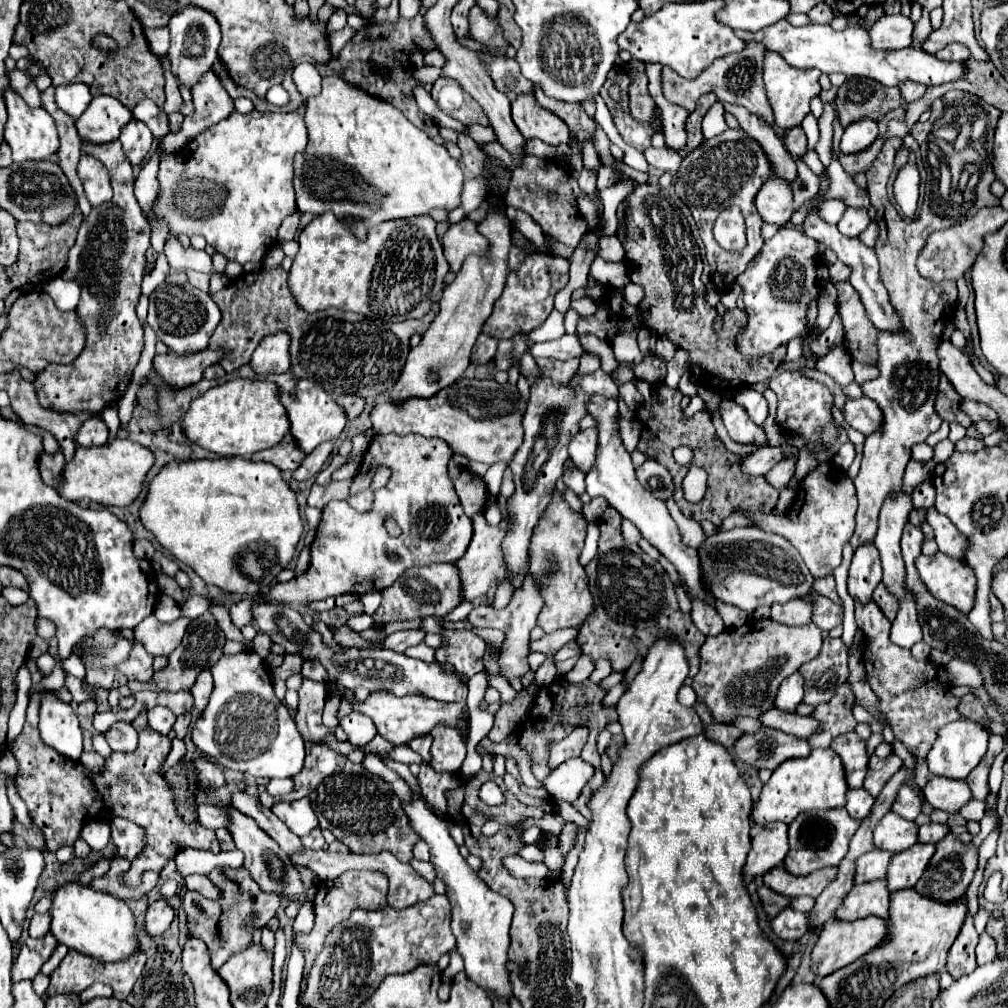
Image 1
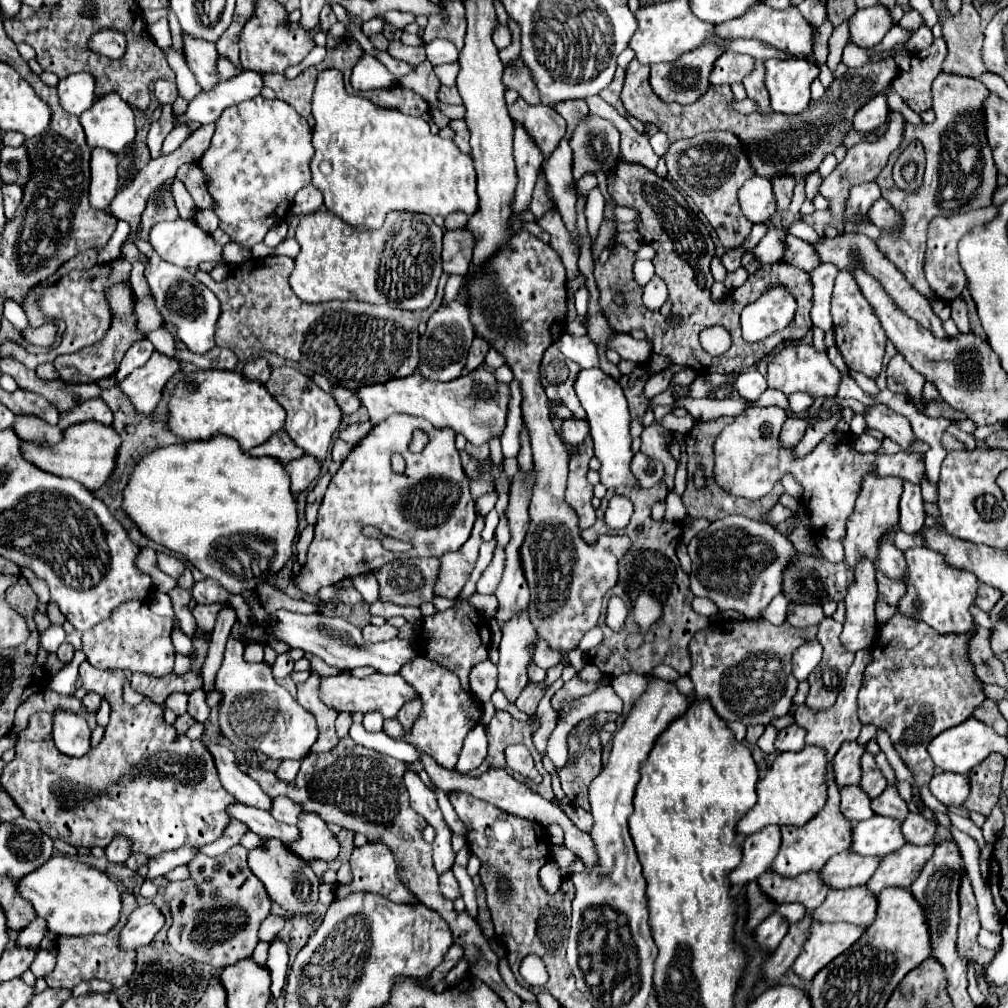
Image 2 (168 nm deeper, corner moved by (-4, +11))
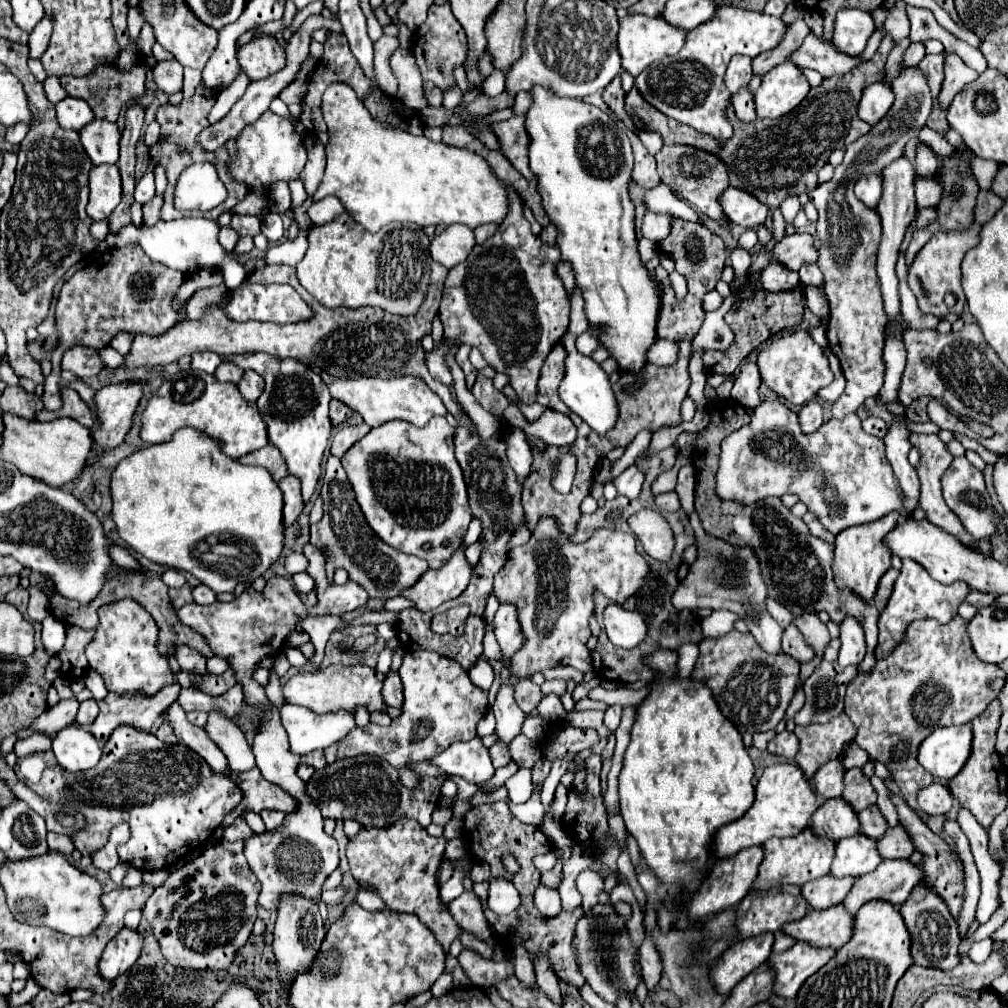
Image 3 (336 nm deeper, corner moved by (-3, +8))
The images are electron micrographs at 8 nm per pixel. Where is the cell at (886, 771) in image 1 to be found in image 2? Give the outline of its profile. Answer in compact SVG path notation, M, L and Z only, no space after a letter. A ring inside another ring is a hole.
M865 753L861 757L861 769L863 769L863 779L861 779L861 787L867 791L867 795L871 799L875 799L877 795L881 795L887 787L887 779L885 775L877 769L875 765L875 755L873 753Z

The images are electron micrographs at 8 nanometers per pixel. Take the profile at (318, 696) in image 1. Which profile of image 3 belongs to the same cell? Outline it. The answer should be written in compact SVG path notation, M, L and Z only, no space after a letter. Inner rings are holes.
M316 750L312 754L302 756L302 762L308 764L308 766L314 766L314 768L324 768L326 766L326 762L324 762L324 750Z

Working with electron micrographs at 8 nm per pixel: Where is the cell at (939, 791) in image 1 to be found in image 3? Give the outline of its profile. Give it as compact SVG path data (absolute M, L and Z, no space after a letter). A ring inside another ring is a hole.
M930 784L918 792L918 806L924 814L946 814L952 806L952 794L944 784Z

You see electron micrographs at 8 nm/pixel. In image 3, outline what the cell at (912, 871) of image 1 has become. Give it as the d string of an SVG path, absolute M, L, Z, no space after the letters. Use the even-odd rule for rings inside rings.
M882 860L874 872L854 880L842 906L856 914L858 908L870 900L886 900L894 906L906 902L912 888L920 880L920 870L910 860Z

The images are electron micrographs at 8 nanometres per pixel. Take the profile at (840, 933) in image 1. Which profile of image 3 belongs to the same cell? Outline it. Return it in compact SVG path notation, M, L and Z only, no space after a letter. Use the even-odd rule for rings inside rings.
M796 942L782 954L770 954L766 964L776 972L772 992L786 1000L796 998L806 976L812 976L822 968L830 956L834 956L832 948L814 948L804 942Z

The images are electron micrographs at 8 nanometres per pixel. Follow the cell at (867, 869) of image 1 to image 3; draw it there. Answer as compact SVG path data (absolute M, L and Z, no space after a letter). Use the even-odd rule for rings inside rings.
M826 874L818 880L812 880L810 884L804 884L800 888L800 894L812 910L826 910L830 906L840 904L846 898L852 882L854 878L834 878Z

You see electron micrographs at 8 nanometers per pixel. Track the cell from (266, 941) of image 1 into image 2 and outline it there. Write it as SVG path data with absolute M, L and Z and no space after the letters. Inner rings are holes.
M273 939L269 947L269 957L267 957L267 967L271 969L271 979L273 979L273 985L271 985L273 999L279 999L283 993L287 963L289 963L287 943L283 939Z

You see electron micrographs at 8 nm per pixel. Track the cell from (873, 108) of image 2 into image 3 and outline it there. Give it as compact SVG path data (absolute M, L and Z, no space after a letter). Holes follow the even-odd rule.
M884 82L870 84L864 88L862 100L858 104L858 116L870 126L874 126L886 116L892 102L894 102L894 92L890 86L886 86Z

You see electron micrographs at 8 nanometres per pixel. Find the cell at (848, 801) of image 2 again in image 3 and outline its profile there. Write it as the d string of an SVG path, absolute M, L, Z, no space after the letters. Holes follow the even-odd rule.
M842 798L826 800L820 804L818 812L814 812L810 832L834 842L838 842L840 838L848 838L858 832L856 812Z

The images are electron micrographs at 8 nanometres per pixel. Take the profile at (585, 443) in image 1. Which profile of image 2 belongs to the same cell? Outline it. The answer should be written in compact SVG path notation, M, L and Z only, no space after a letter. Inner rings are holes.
M573 417L573 419L563 421L563 439L571 445L581 445L589 433L591 431L589 431L589 425L585 419Z

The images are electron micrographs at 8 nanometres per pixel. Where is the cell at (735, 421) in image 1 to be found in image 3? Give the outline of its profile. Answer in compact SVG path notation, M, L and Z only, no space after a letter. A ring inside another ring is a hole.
M766 400L756 406L750 424L732 432L722 442L716 480L718 496L722 500L736 500L740 504L754 504L768 496L782 496L786 492L792 492L832 534L838 534L856 524L880 520L890 512L906 516L906 508L902 508L902 492L898 492L898 480L890 468L890 462L884 456L884 442L876 436L866 434L856 414L850 414L842 420L830 418L816 432L804 434L798 422L798 414L794 410L784 406L780 400Z

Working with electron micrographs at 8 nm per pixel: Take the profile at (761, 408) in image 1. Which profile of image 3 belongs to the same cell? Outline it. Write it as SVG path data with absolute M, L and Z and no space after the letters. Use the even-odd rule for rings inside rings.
M744 364L738 378L734 380L734 388L732 388L732 398L744 406L756 408L760 404L758 398L758 386L760 386L760 372L756 364Z

